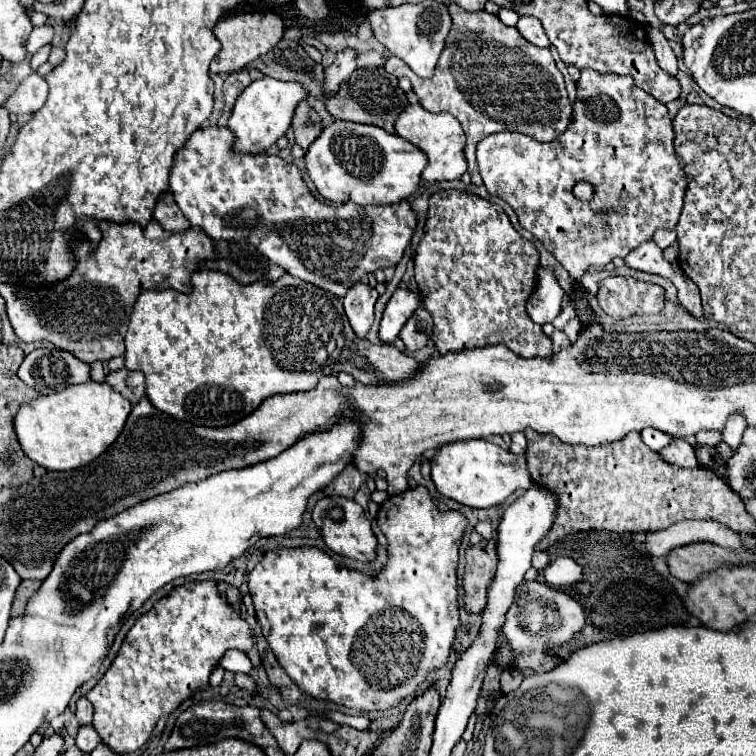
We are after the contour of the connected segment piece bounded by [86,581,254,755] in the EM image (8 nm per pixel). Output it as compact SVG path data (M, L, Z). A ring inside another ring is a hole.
M214 581L184 583L176 587L168 597L160 599L146 615L136 621L106 675L86 695L86 699L94 705L94 729L98 731L102 743L120 755L140 749L148 741L162 715L170 715L198 687L208 683L212 669L228 649L240 649L248 653L252 645L254 639L250 635L248 623L240 619L238 613L220 597Z

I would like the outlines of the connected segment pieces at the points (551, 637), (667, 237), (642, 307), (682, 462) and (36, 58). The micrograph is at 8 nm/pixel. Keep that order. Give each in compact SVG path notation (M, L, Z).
M524 581L516 599L506 615L504 635L516 653L516 665L522 675L532 675L540 671L554 669L560 659L552 655L552 647L560 647L564 641L570 641L584 627L584 609L578 599L570 593L556 591L538 581Z
M656 231L656 233L654 233L654 241L656 241L662 249L666 249L668 245L672 245L672 243L676 241L676 231Z
M606 277L596 295L604 313L616 319L630 315L652 315L664 307L664 289L632 277Z
M672 439L672 443L660 451L660 457L678 467L694 467L694 449L684 439Z
M50 44L45 45L32 55L30 64L33 70L48 61L51 48Z

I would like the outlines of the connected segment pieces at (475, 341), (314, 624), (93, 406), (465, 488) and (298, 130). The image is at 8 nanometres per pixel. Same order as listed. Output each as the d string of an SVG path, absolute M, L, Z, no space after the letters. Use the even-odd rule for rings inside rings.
M460 189L436 191L430 197L428 231L418 245L414 273L418 291L422 295L422 307L430 311L434 321L432 341L438 353L446 355L448 351L500 343L522 357L550 357L553 354L550 337L546 337L542 327L532 322L526 314L526 301L536 287L538 267L538 251L512 227L508 215L500 205Z
M416 487L416 489L408 489L400 495L394 495L380 505L378 527L388 539L388 565L376 577L368 577L368 575L356 573L356 571L346 567L339 567L330 555L326 555L324 551L320 551L316 547L278 548L263 553L262 561L248 575L248 587L250 587L252 601L254 601L256 617L262 625L262 633L264 633L272 653L276 655L280 667L286 671L286 675L298 685L298 689L304 695L310 695L314 699L332 701L332 703L338 703L338 705L344 705L344 707L352 707L356 711L384 711L384 709L396 707L404 697L412 695L416 691L418 683L424 681L428 671L432 671L436 667L442 667L446 663L450 647L454 643L456 627L460 625L460 621L458 621L456 567L458 567L458 545L462 541L466 525L468 525L468 521L462 513L458 513L458 511L440 513L438 507L434 505L434 501L430 499L428 489L426 487Z
M86 381L52 395L38 395L32 403L22 405L14 415L14 431L22 451L34 463L44 469L70 471L90 463L116 441L130 409L130 401L116 393L108 383Z
M468 439L442 445L430 459L430 465L432 481L438 493L474 509L496 507L516 489L530 489L534 485L528 475L524 455L514 455L484 439Z
M302 101L296 107L296 115L292 119L292 129L294 129L296 143L306 151L310 147L310 143L320 135L322 119L306 101Z

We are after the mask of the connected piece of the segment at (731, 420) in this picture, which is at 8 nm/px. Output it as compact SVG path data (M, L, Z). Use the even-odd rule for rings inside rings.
M740 413L730 415L730 417L728 417L728 423L726 423L724 431L722 431L722 439L724 439L732 449L736 449L736 447L740 445L740 439L742 439L742 433L744 433L746 427L748 427L748 425L744 423L744 417L742 417Z

